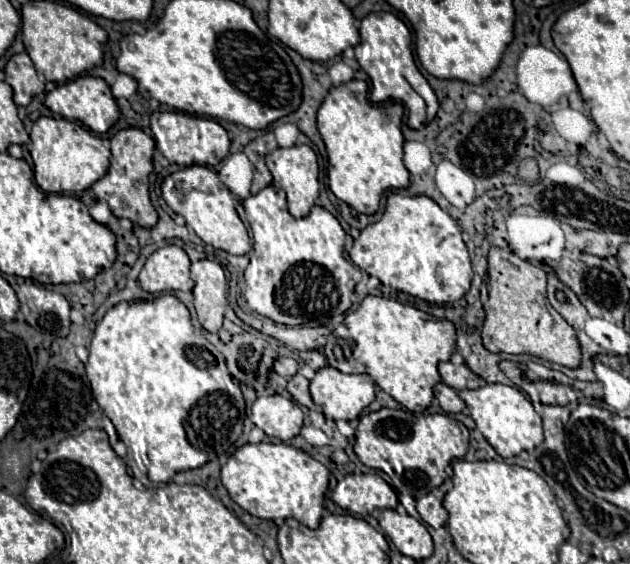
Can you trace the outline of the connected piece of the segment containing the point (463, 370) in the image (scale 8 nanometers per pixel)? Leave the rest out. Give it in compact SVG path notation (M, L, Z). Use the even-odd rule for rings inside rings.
M442 362L438 366L438 372L442 376L442 382L450 384L450 388L454 388L454 390L466 390L466 388L474 390L480 386L478 376L466 364L454 366L452 362Z

